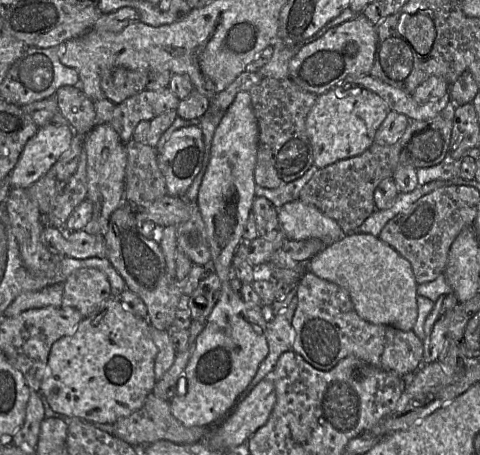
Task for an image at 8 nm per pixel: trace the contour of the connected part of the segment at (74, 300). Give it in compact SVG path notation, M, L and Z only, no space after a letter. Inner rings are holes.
M81 268L65 280L61 306L76 308L86 317L110 296L111 285L105 273L97 268Z

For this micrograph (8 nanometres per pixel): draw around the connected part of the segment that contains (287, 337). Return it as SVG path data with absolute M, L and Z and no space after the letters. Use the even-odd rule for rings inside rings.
M296 295L284 312L279 312L273 319L269 318L266 326L269 352L266 358L261 362L256 375L247 386L247 389L255 387L258 381L261 381L272 372L279 357L283 353L292 350L295 339L295 329L292 326L292 320L297 305L298 298Z

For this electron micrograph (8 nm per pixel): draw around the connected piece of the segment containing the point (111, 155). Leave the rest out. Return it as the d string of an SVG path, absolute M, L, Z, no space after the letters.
M110 124L94 127L84 138L87 154L87 199L92 203L92 218L85 231L104 236L111 213L125 201L125 170L127 165L126 144Z

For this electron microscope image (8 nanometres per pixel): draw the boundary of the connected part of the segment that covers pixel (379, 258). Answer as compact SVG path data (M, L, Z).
M361 232L347 234L311 258L308 271L343 288L349 294L355 311L363 320L372 324L390 325L402 331L413 329L417 319L418 284L411 263L379 237Z

